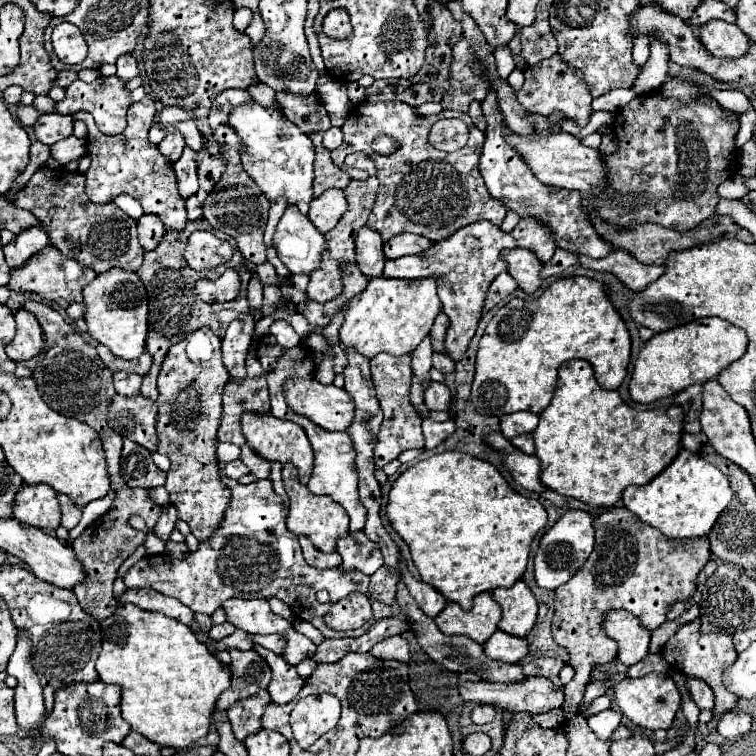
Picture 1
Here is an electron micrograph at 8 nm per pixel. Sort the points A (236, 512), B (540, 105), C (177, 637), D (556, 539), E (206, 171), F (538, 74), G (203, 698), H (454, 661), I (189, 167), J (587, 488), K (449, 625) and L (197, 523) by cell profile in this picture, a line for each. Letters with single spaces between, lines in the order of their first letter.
A
B F
C G
D
E
H
I
J
K
L

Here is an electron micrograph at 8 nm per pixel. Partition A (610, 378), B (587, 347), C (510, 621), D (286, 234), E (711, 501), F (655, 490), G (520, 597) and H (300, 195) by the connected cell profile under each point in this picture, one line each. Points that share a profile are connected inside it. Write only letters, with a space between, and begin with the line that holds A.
A B
C G
D
E F
H

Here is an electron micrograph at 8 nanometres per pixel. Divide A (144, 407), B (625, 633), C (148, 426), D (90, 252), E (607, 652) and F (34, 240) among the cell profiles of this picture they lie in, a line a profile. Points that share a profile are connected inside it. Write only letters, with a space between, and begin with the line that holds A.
A C
B
D
E
F

